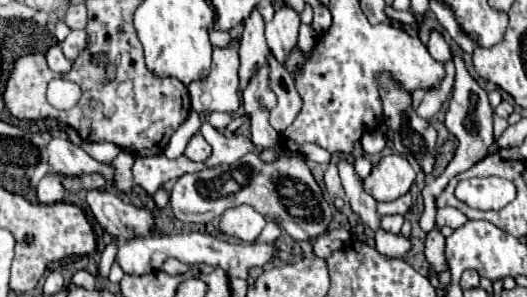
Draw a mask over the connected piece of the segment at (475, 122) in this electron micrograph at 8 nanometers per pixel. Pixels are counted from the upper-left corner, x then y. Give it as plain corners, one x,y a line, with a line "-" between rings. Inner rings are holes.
453,55
453,61
455,61
455,85
453,85
453,97
449,101
449,109
447,109
447,115
445,115
445,127
459,139
459,147
457,147
457,153
453,157
453,161
447,165
447,169
435,179
431,181
429,185
425,185
423,189
423,201
425,201
425,211
419,219
419,225
423,231
431,231
435,227
435,213
437,213
437,207
435,207
435,199
443,193
443,189
447,187
447,183
461,171
467,171
469,167
473,167
479,159
483,159
487,155
487,147
493,143
493,109
489,105
489,99
487,99
487,91
469,75
467,67
465,67
465,61
463,57
459,55

